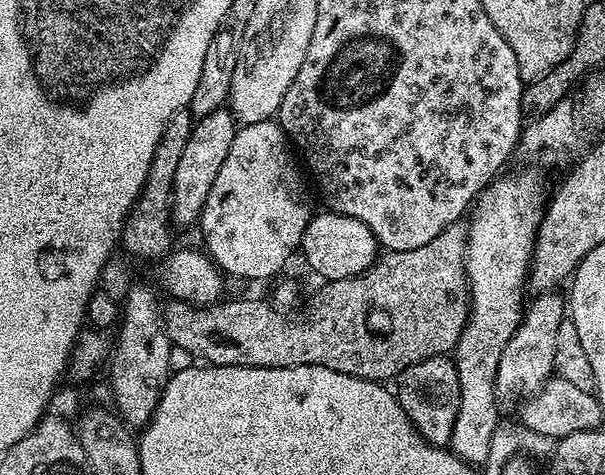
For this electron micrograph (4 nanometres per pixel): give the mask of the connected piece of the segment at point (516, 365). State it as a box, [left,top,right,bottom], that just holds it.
[498,292,568,391]

